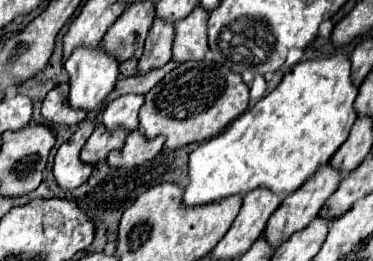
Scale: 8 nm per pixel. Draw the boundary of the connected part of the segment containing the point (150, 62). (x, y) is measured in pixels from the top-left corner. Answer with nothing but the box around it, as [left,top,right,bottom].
[138,17,174,73]

